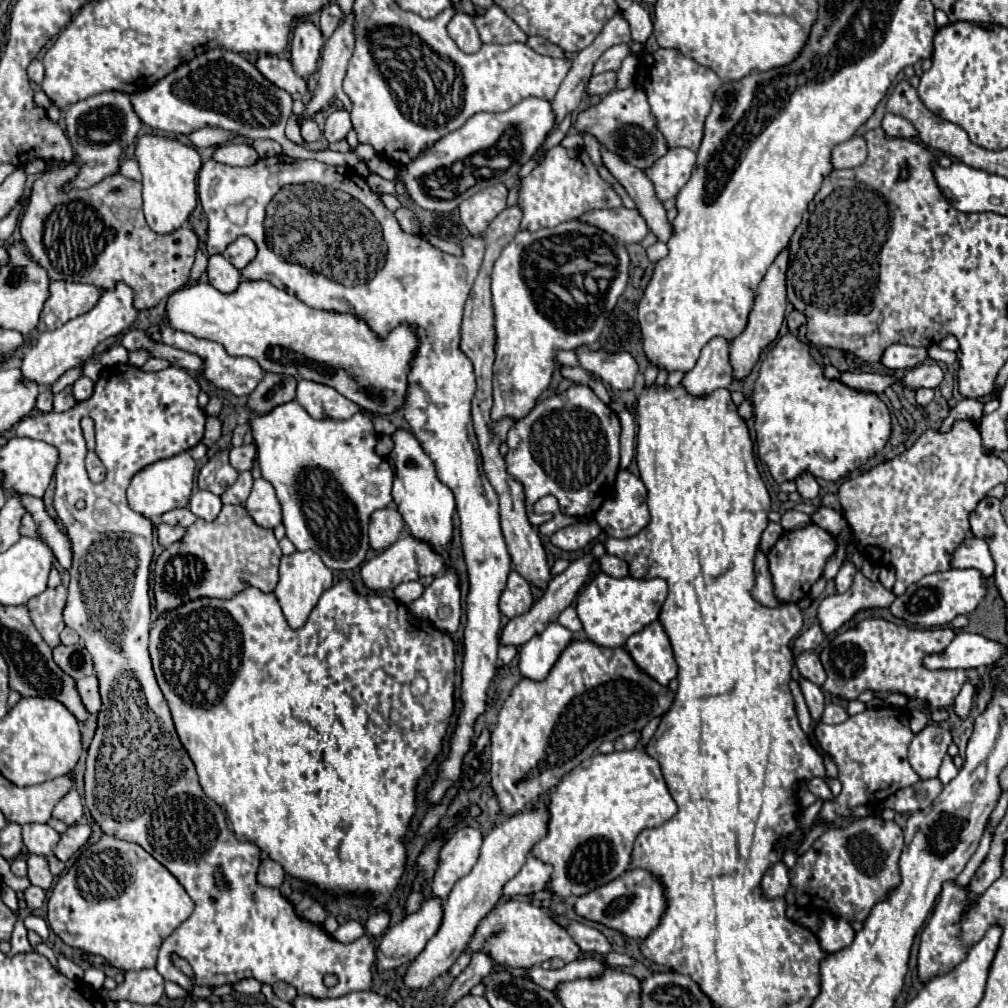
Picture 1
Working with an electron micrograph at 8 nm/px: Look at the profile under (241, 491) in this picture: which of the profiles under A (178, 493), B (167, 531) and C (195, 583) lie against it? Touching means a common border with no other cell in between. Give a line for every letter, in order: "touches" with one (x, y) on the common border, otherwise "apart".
A: apart
B: apart
C: touches (233, 504)

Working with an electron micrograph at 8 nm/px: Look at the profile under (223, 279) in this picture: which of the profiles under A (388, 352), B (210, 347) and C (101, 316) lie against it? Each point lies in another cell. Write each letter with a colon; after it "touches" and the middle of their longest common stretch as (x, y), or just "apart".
A: touches (222, 291)
B: apart
C: apart

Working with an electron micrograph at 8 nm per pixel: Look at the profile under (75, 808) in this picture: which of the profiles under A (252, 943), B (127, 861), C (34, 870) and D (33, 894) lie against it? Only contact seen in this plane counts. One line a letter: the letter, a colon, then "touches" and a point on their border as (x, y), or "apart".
A: touches (83, 806)
B: apart
C: apart
D: apart

